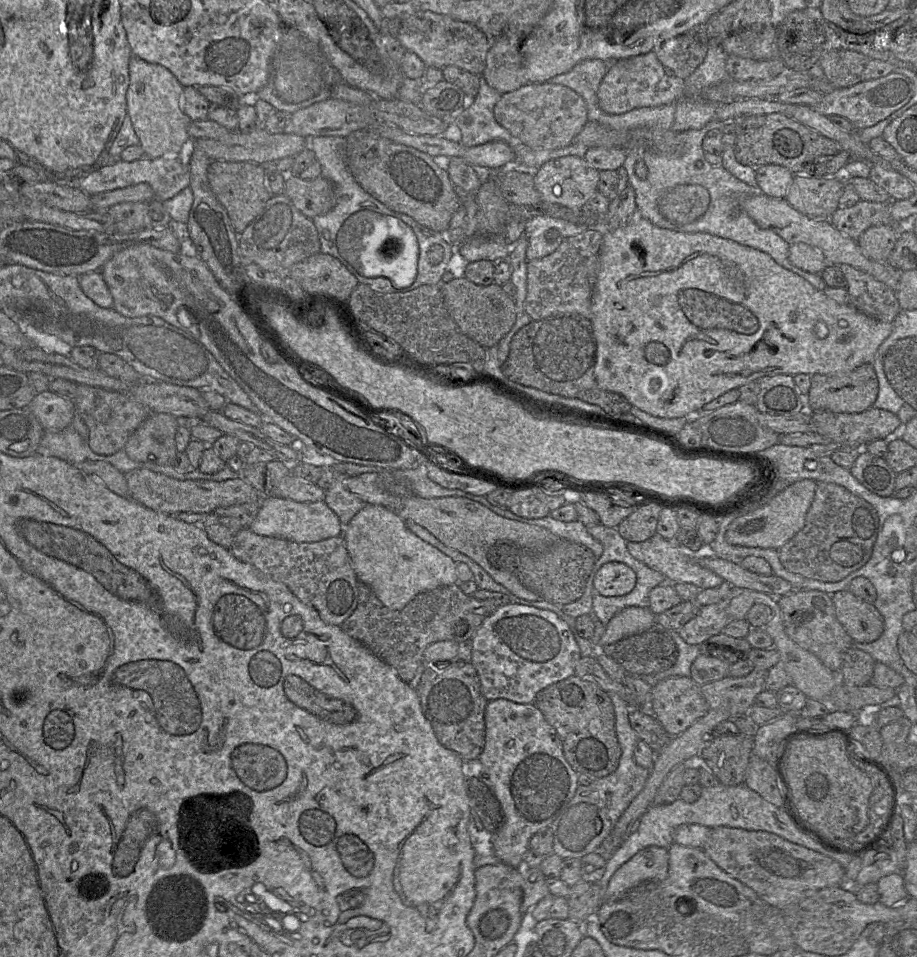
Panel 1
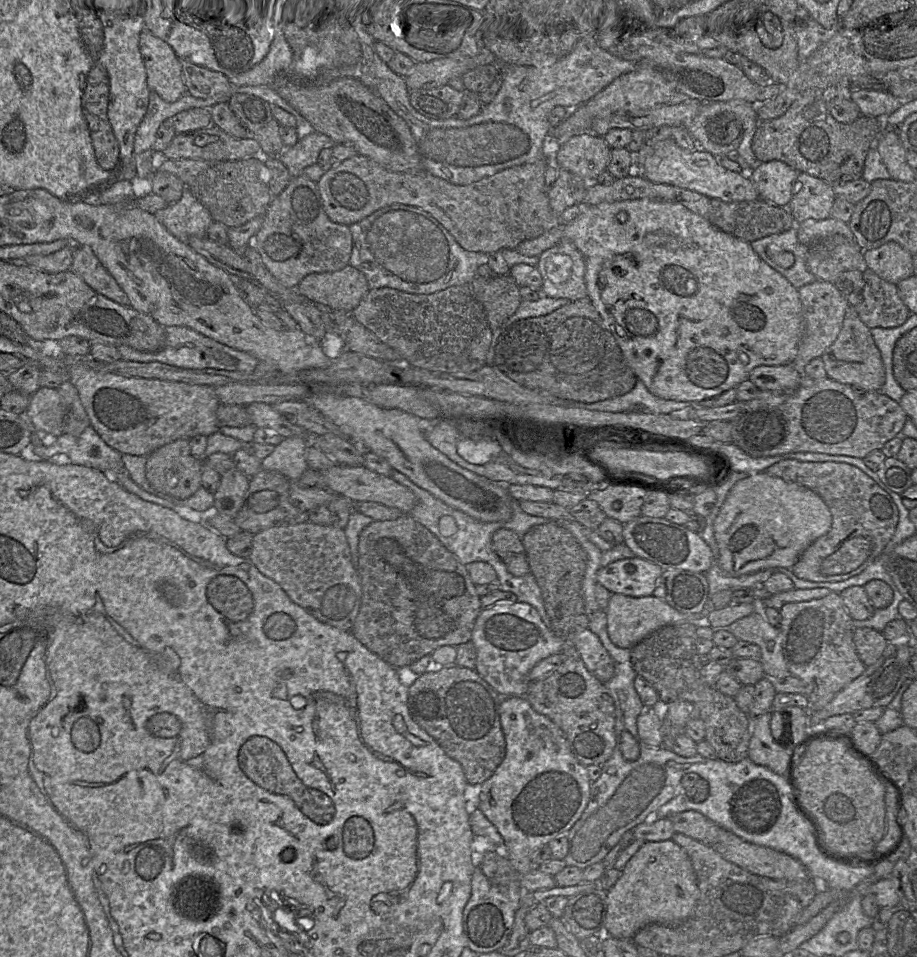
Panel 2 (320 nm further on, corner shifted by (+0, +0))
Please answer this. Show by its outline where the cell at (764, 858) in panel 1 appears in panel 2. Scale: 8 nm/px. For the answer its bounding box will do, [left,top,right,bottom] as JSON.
[670,811,721,845]

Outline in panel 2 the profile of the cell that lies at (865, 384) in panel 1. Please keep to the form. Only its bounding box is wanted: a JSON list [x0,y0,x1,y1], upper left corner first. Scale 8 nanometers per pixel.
[821,305,885,391]

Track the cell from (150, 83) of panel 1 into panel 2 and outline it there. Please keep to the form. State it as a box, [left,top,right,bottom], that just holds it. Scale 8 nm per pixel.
[139,28,187,103]

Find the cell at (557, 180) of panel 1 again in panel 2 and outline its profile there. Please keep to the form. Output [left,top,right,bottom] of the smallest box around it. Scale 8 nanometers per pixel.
[555,132,611,182]

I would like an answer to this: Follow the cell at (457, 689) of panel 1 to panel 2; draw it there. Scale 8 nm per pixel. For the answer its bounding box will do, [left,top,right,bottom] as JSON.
[408,666,506,784]

